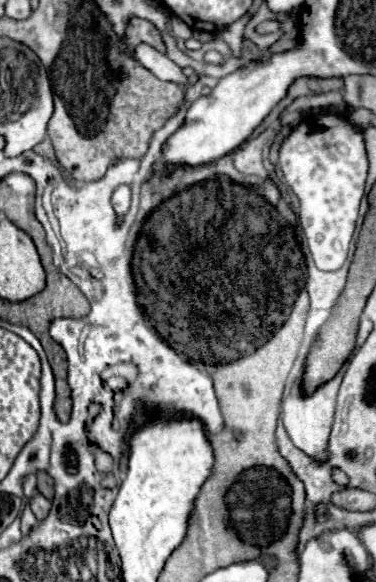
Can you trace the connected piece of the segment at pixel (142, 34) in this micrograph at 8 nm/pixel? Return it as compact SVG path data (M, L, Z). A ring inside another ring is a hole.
M132 18L130 24L128 24L126 34L128 34L128 46L130 46L130 48L136 48L140 42L146 42L146 44L154 46L154 48L160 50L160 52L166 50L164 44L162 44L162 40L160 40L158 30L156 30L150 22L146 22L146 20Z

